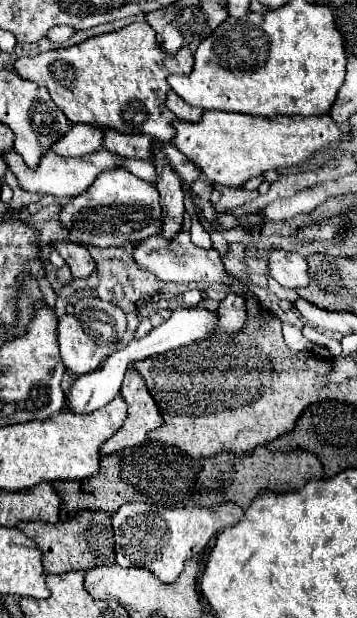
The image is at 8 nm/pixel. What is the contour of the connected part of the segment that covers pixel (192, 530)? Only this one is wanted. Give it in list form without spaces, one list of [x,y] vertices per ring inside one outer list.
[[[129,502],[113,514],[115,552],[117,564],[123,568],[139,566],[151,570],[161,582],[175,582],[183,572],[185,562],[201,552],[207,542],[223,528],[235,526],[243,518],[243,508],[237,504],[223,504],[215,510],[209,508],[165,508],[143,502]]]

